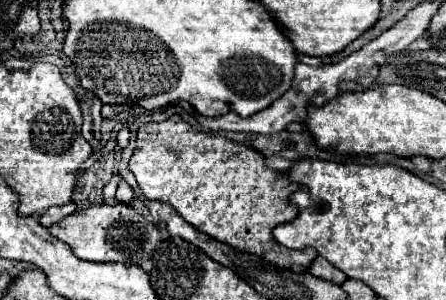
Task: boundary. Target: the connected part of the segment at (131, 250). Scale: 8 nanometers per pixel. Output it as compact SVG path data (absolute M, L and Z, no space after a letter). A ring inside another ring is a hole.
M102 203L92 205L90 209L80 209L64 221L48 229L56 239L64 241L76 257L96 263L124 263L140 265L150 259L156 245L162 241L162 229L156 223L150 223L136 207L126 203Z

